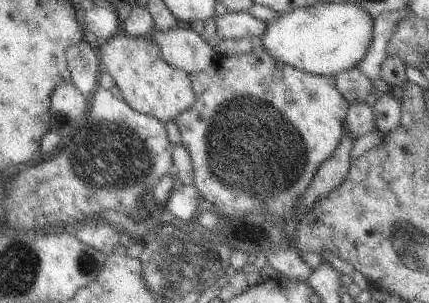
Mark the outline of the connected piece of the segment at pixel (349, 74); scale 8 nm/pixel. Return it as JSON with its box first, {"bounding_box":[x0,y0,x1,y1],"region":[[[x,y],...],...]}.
{"bounding_box":[336,66,373,104],"region":[[[357,66],[338,73],[336,82],[338,90],[350,104],[372,100],[373,81]]]}

